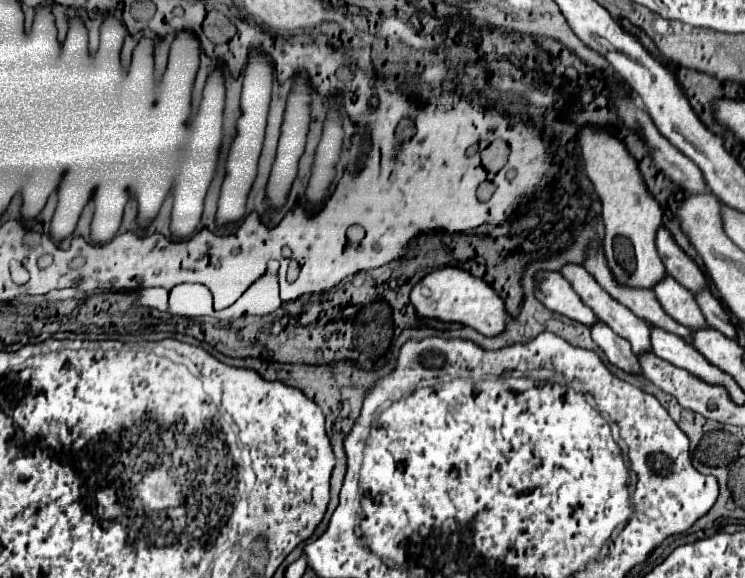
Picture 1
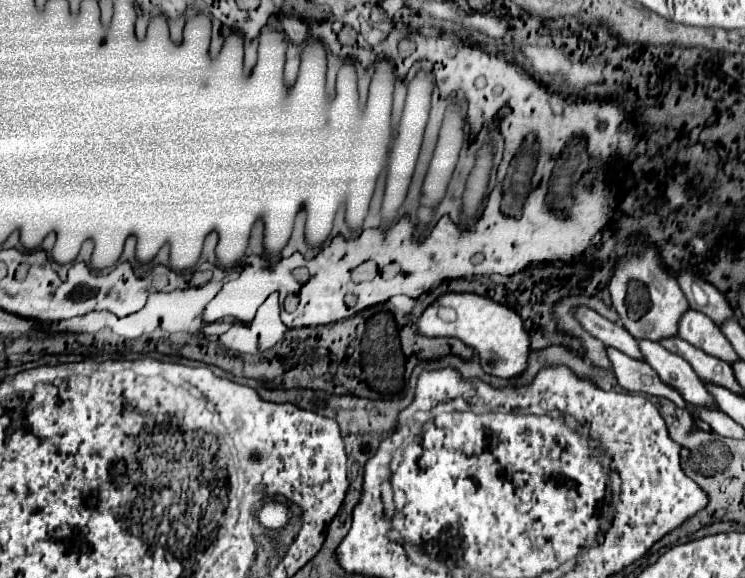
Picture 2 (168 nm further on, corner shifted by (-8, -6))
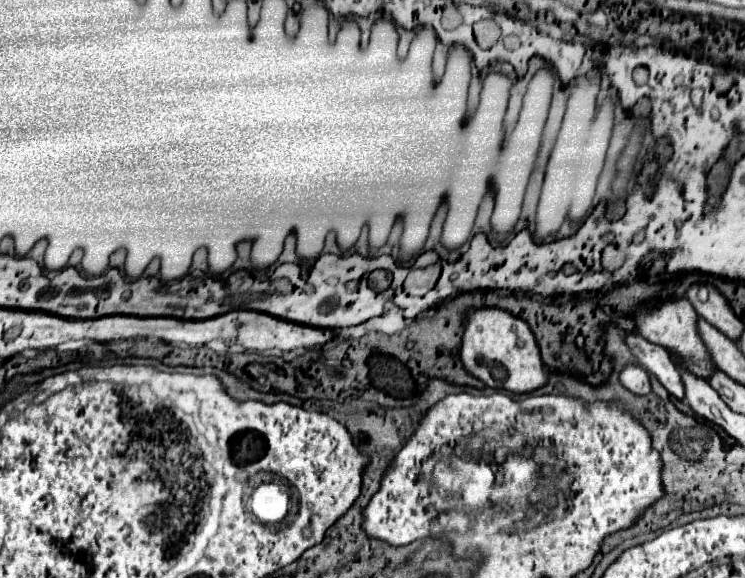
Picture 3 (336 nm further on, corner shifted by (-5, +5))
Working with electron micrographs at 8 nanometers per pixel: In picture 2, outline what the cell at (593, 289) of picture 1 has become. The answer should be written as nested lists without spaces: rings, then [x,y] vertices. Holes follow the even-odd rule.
[[[647,338],[637,340],[637,346],[643,354],[643,360],[659,374],[659,378],[665,384],[677,388],[685,402],[693,402],[697,406],[717,408],[715,400],[711,400],[711,396],[707,394],[701,378],[687,364],[687,360],[669,352],[659,342],[653,342],[653,340],[647,340]]]

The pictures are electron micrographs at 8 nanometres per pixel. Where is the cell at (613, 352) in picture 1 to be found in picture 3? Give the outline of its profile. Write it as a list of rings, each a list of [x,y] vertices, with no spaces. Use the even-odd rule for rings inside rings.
[[[628,365],[622,373],[620,373],[620,383],[632,391],[634,395],[648,395],[650,393],[650,379],[648,373],[642,367],[636,365]]]

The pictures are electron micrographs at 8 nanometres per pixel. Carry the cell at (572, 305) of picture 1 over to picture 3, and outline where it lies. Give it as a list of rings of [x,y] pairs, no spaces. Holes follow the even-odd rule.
[[[628,335],[626,345],[632,349],[634,357],[640,361],[640,365],[644,369],[648,369],[650,373],[654,373],[672,397],[684,401],[684,383],[682,383],[680,371],[672,363],[672,357],[668,357],[668,353],[664,353],[664,349],[660,349],[660,345],[652,345],[650,341],[646,341],[640,335]]]

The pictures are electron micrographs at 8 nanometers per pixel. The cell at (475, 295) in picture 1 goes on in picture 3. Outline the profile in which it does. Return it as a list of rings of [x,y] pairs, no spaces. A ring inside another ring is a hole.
[[[478,309],[470,313],[464,337],[462,337],[462,365],[464,369],[480,379],[486,387],[498,391],[510,391],[516,395],[536,391],[548,383],[548,375],[544,371],[540,349],[536,339],[532,337],[530,327],[512,317],[502,309]]]

